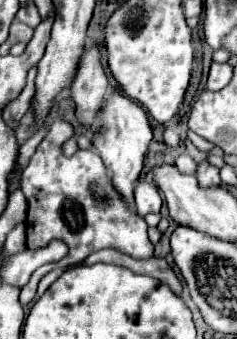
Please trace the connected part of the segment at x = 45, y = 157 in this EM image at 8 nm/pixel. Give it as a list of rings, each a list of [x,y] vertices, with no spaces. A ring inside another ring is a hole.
[[[56,118],[44,140],[36,148],[34,156],[30,158],[30,164],[26,166],[24,174],[21,175],[20,189],[28,200],[28,220],[26,220],[28,248],[38,250],[52,240],[64,240],[68,246],[68,254],[60,262],[40,266],[32,274],[30,282],[20,292],[22,304],[30,304],[36,298],[38,282],[50,270],[82,262],[86,256],[102,248],[114,248],[140,260],[154,256],[154,246],[148,240],[146,228],[158,225],[161,220],[160,213],[140,218],[136,212],[132,212],[118,196],[118,192],[112,188],[102,158],[90,150],[80,150],[72,158],[66,158],[62,153],[64,138],[57,138],[57,129],[66,129],[66,140],[72,136],[72,126],[61,118]]]

